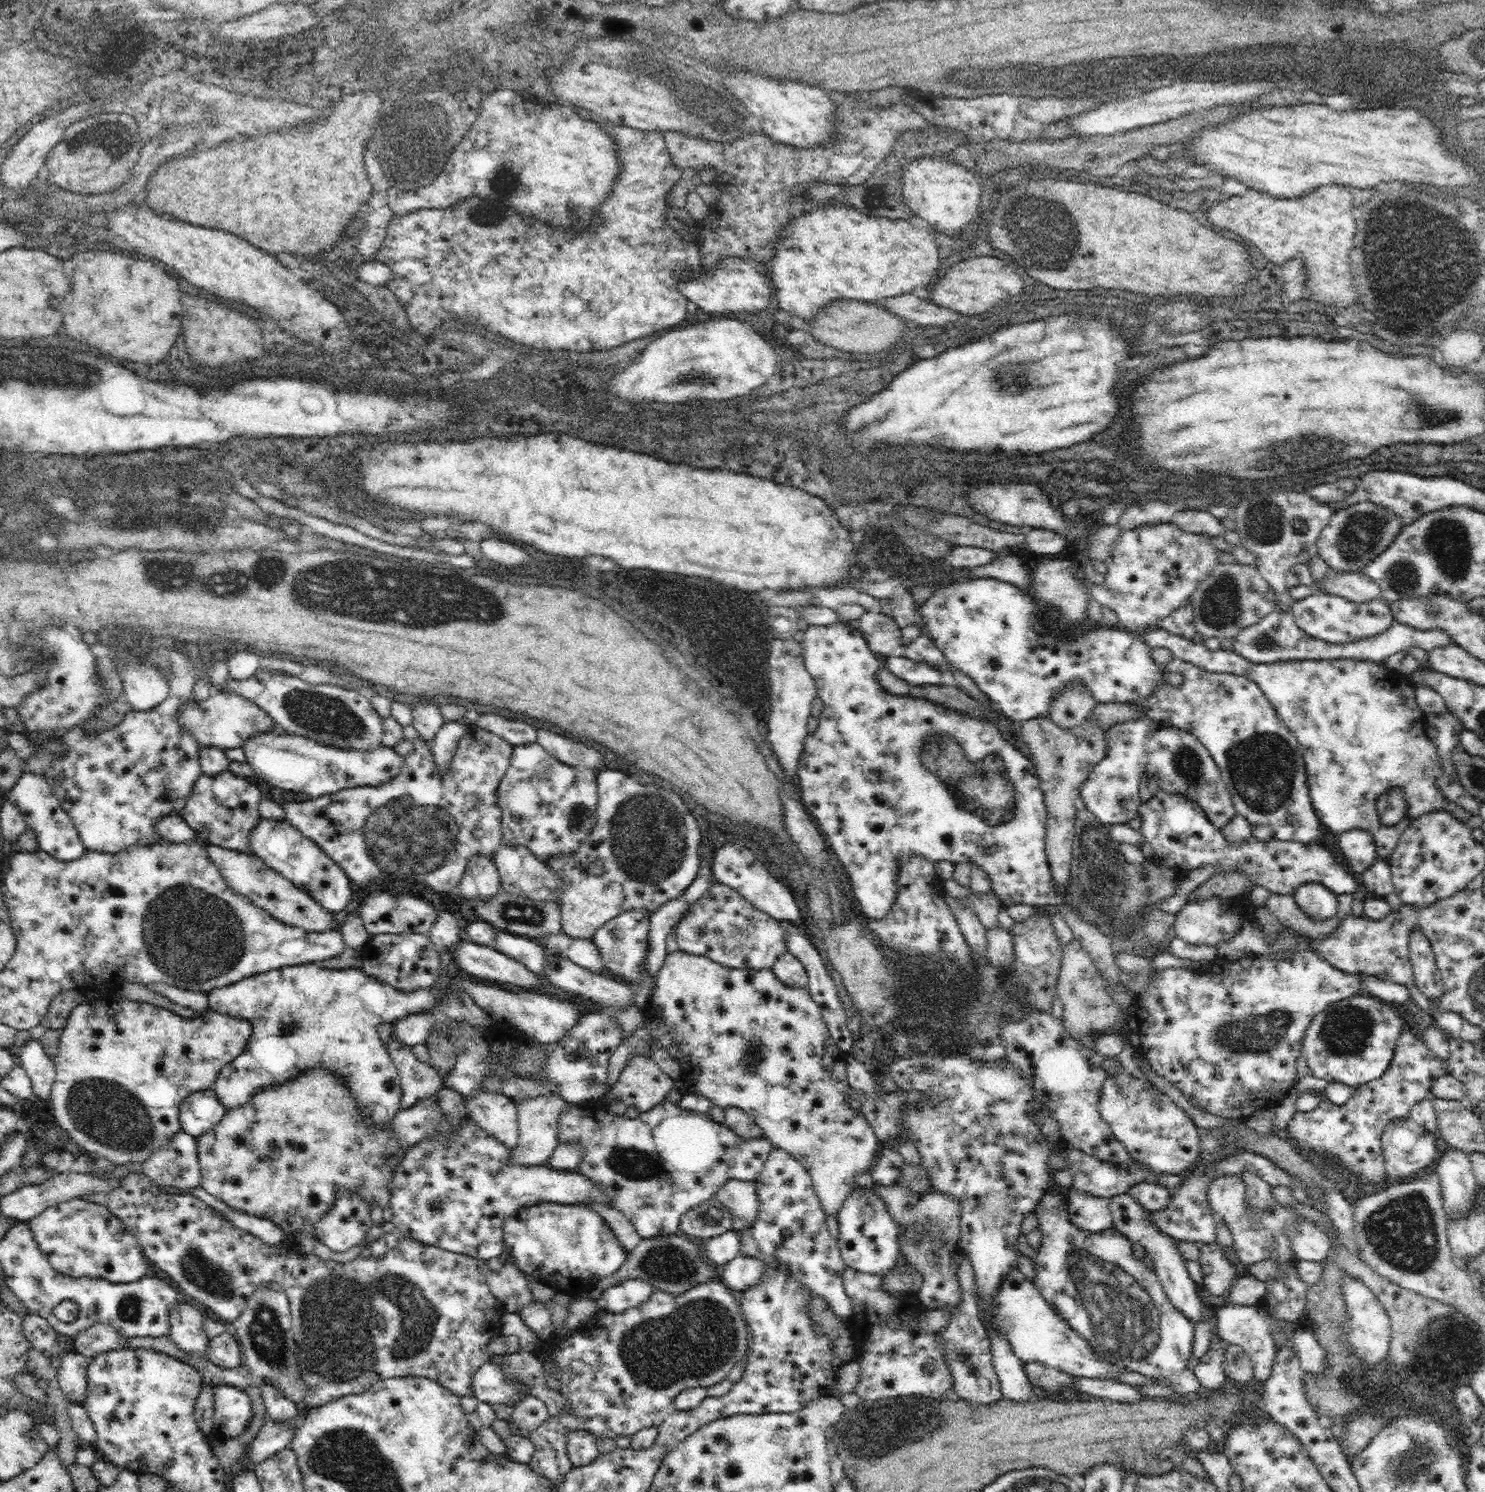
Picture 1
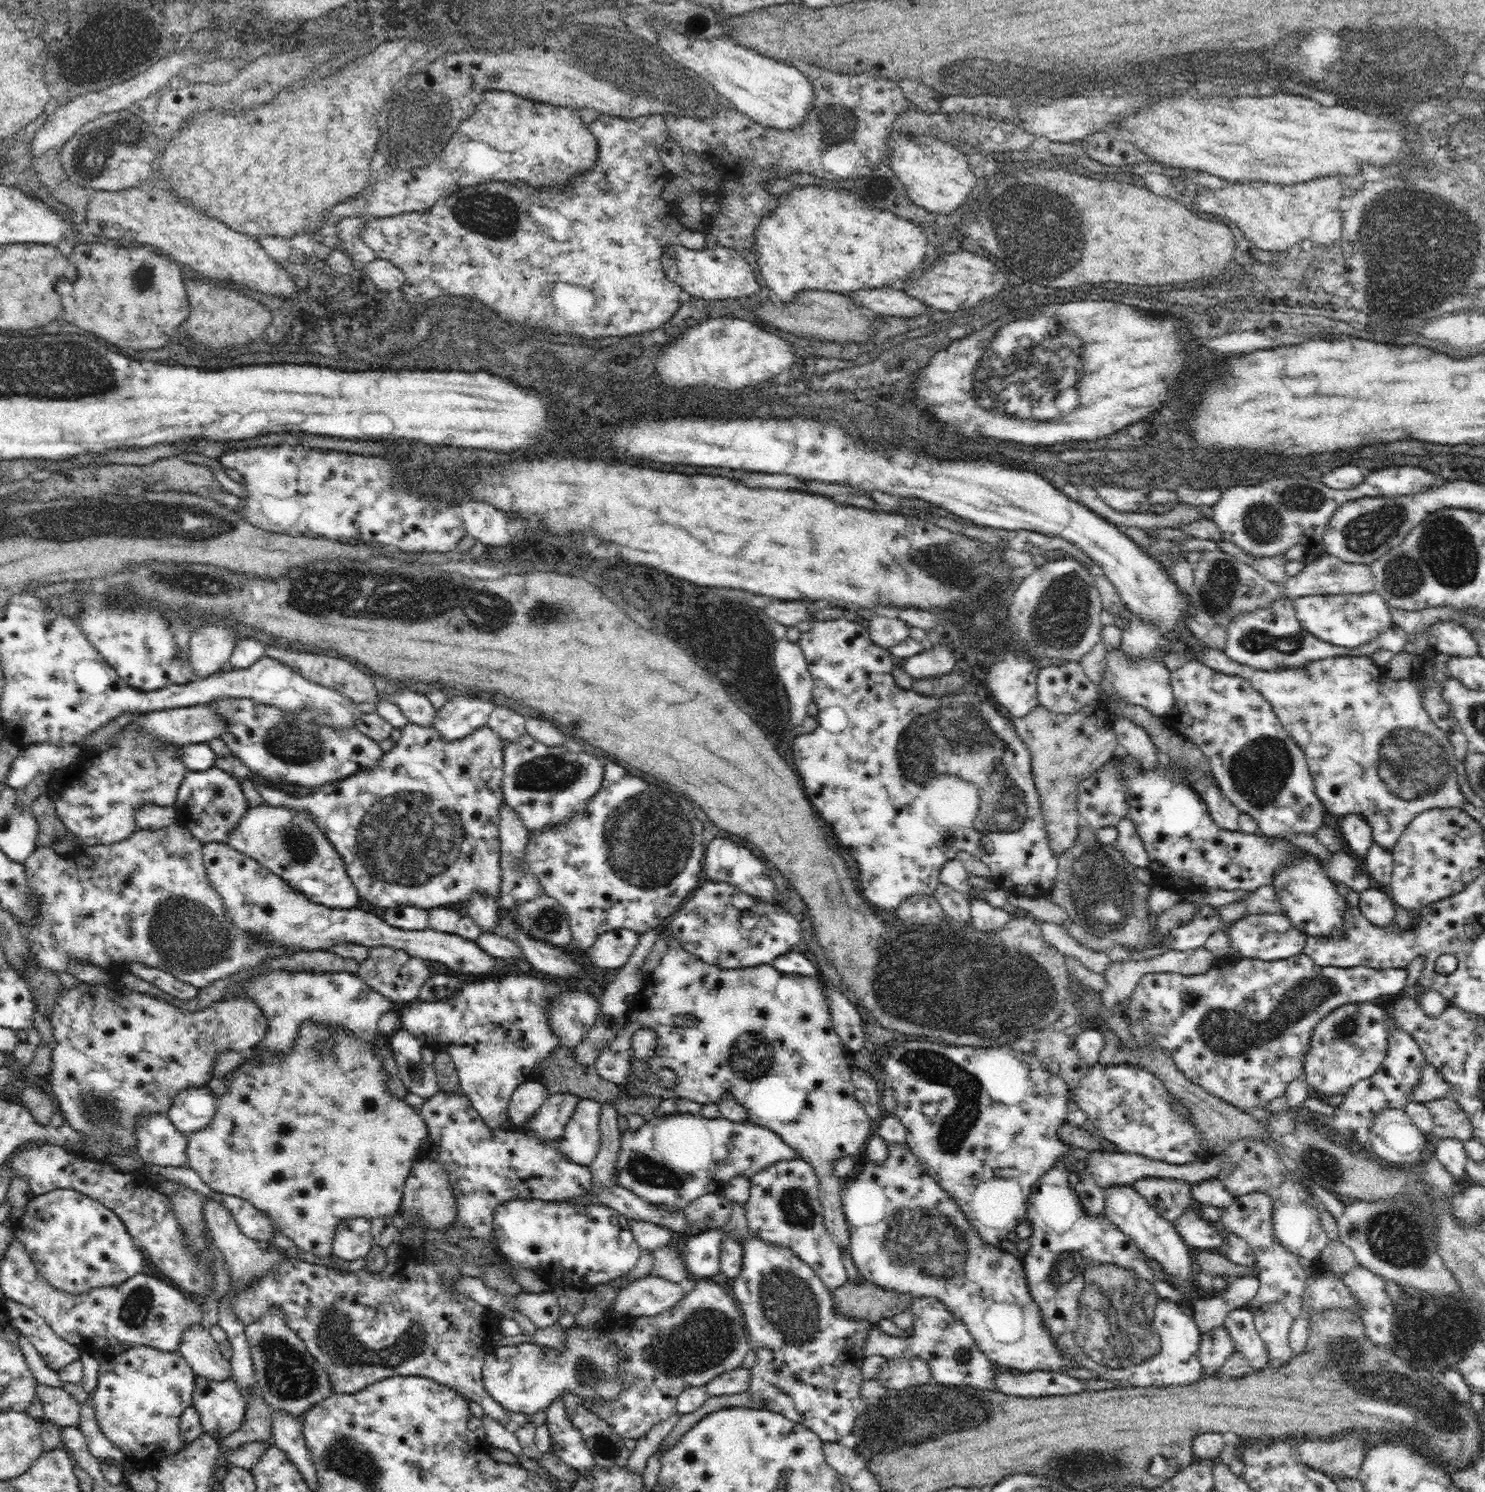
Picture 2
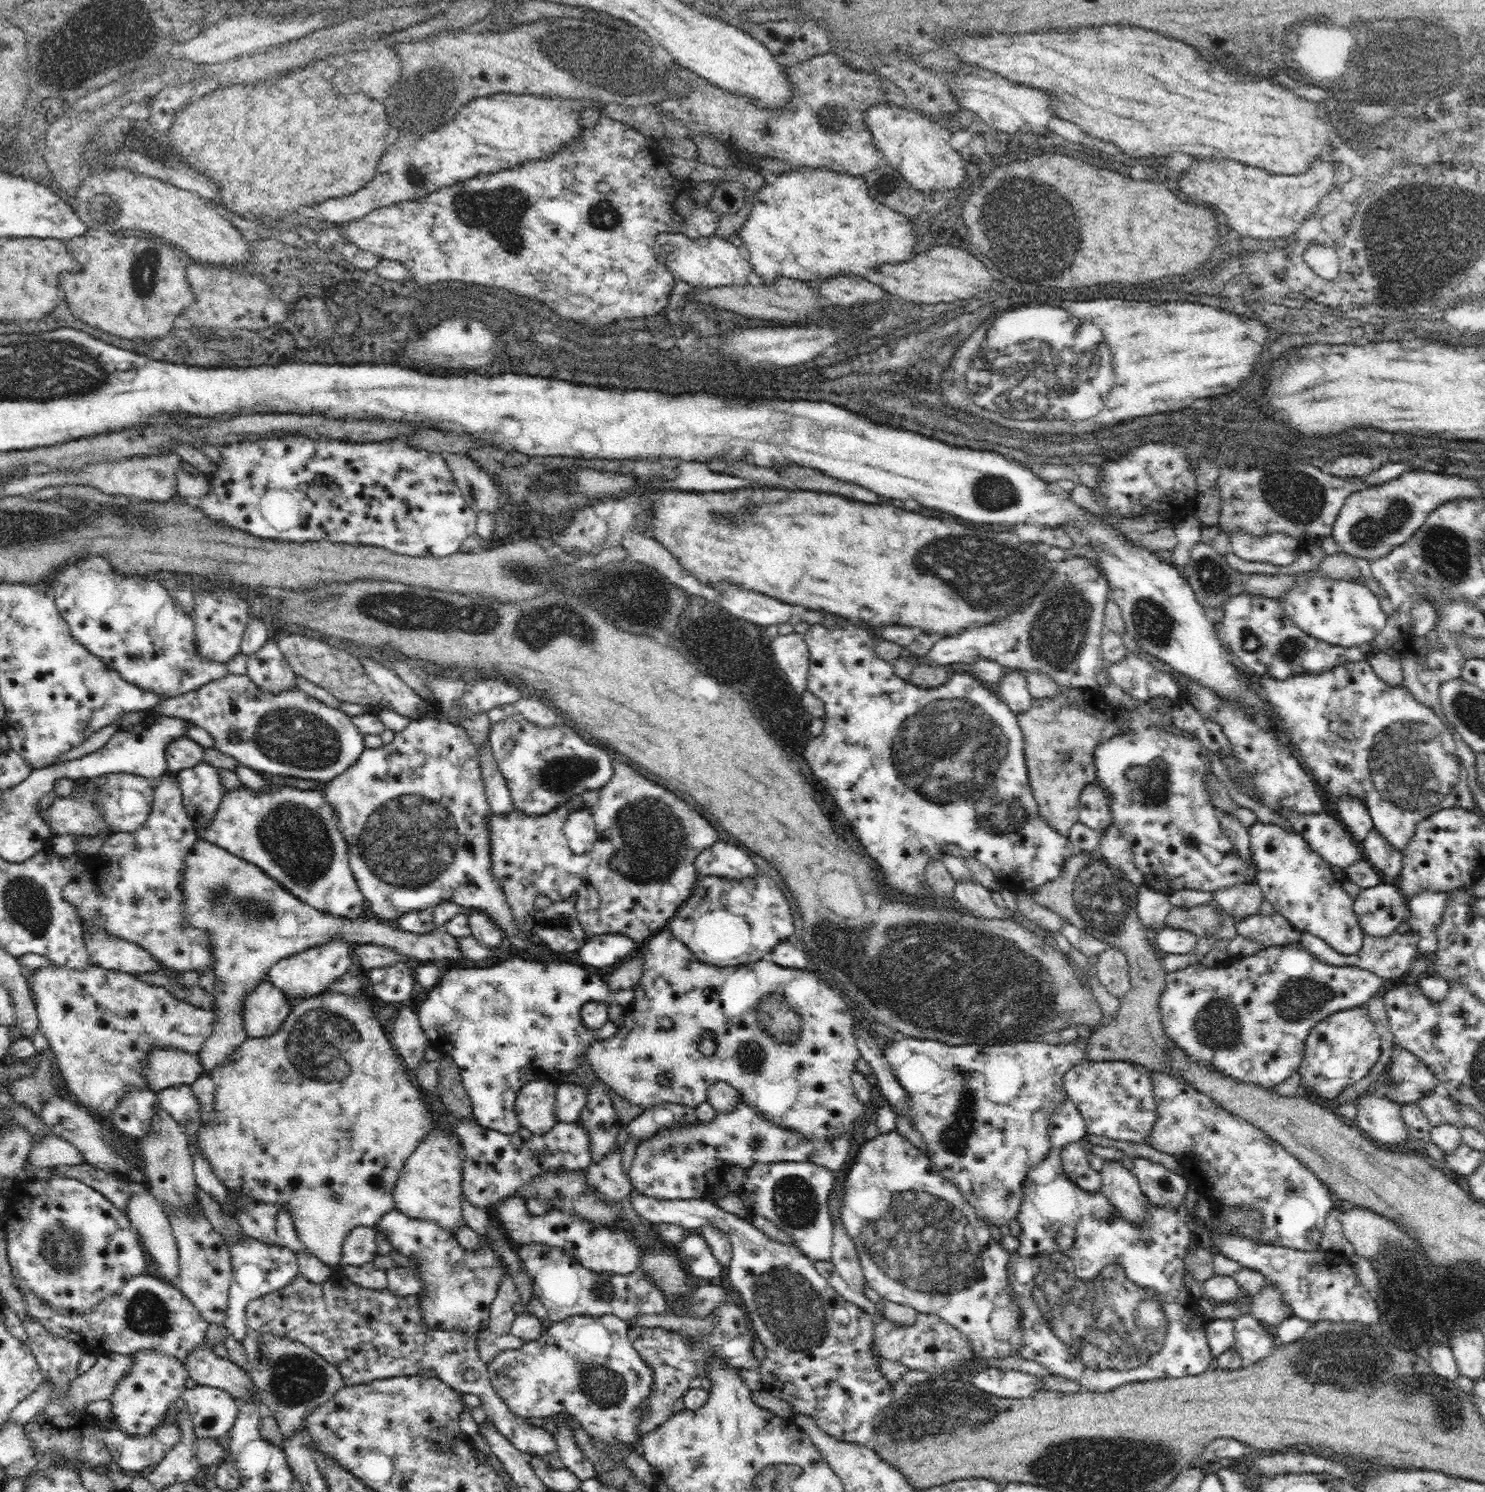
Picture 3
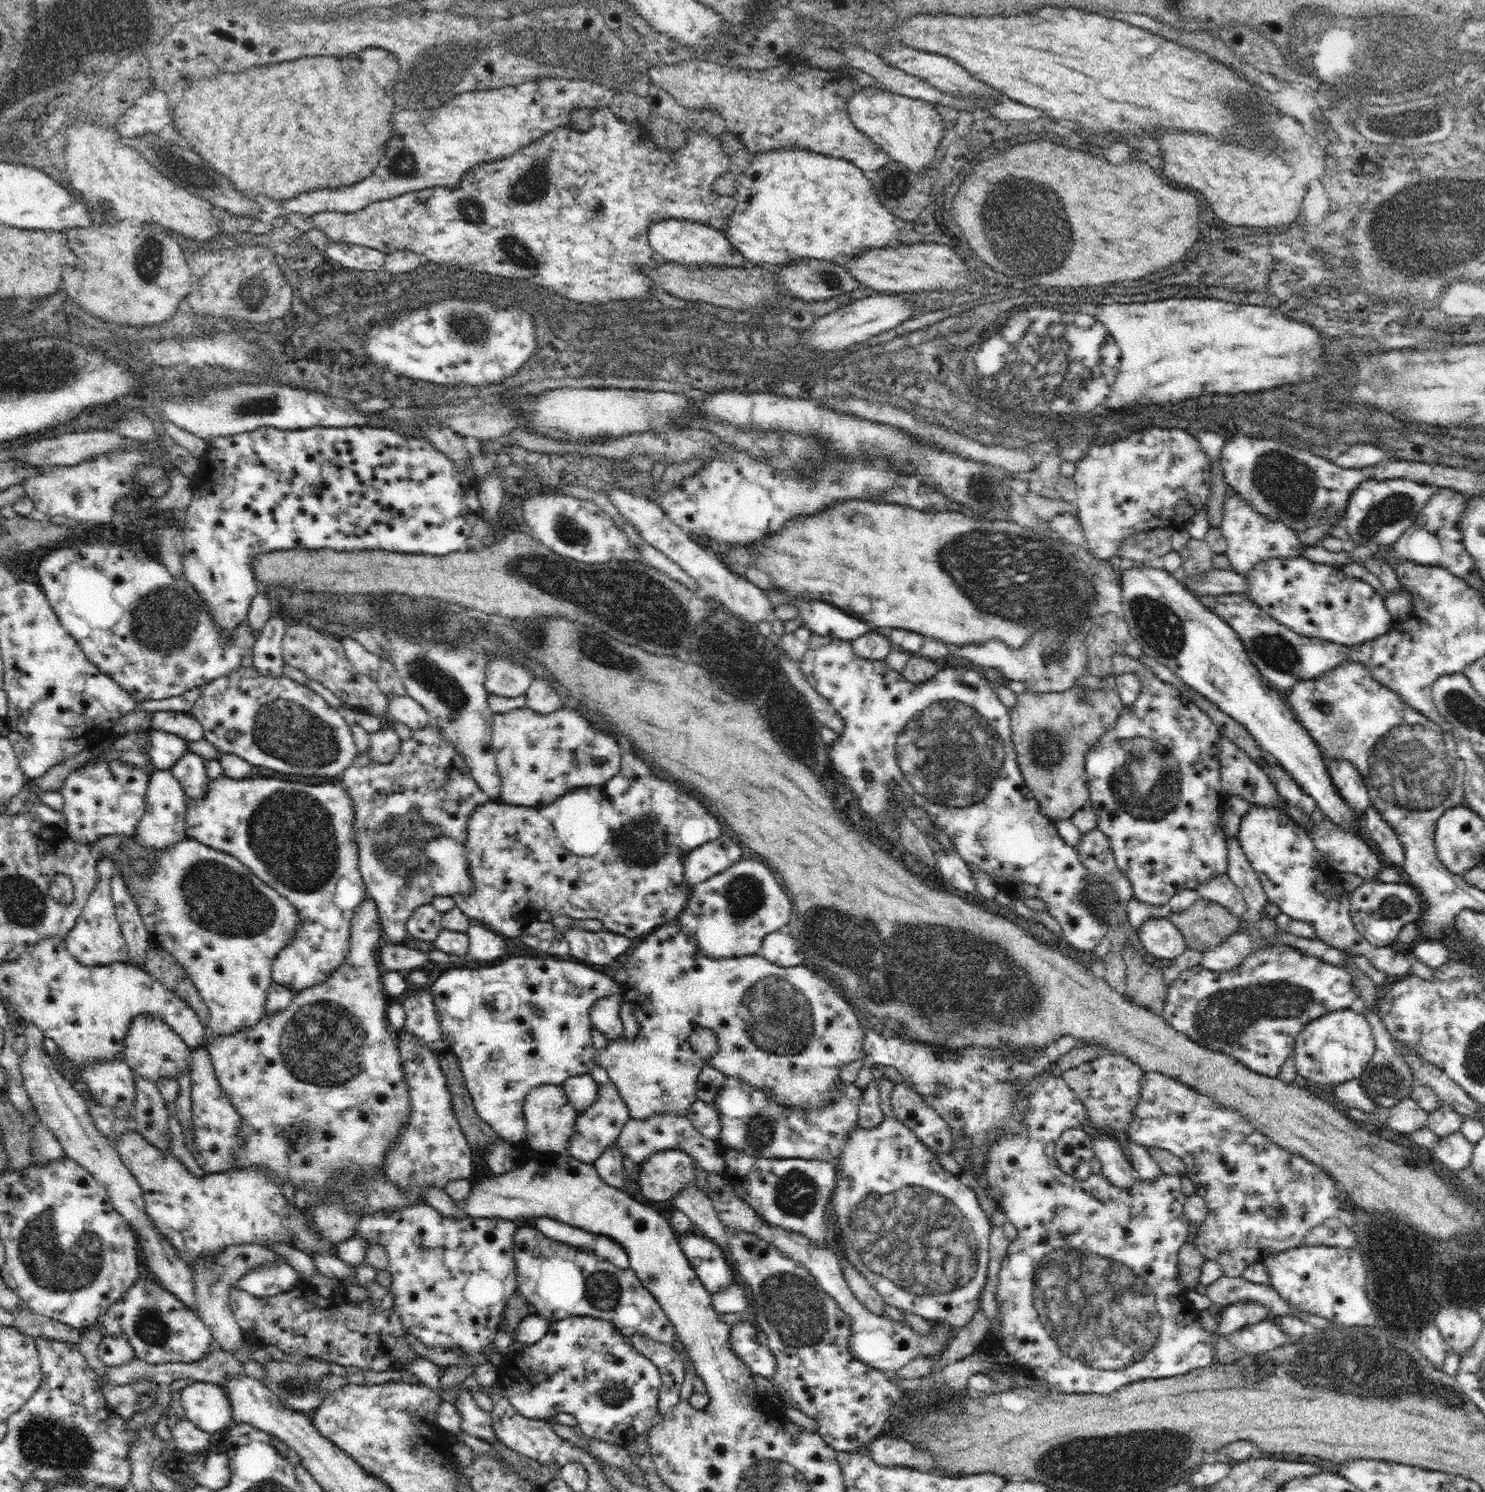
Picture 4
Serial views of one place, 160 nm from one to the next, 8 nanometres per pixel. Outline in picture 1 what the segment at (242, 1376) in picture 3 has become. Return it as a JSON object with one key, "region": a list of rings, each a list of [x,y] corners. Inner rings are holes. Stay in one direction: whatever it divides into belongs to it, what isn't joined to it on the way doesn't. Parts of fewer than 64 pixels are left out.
{"region":[[[176,1302],[168,1312],[169,1337],[172,1342],[190,1356],[201,1356],[208,1360],[209,1336],[204,1330],[203,1314],[189,1303]]]}

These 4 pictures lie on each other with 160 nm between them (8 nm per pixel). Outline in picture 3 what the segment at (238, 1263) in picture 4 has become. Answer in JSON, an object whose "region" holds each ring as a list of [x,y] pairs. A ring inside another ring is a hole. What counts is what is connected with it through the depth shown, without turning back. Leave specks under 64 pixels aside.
{"region":[[[157,1106],[156,1118],[152,1120],[150,1132],[141,1142],[148,1192],[163,1206],[168,1215],[180,1264],[180,1290],[200,1311],[210,1324],[224,1325],[230,1280],[232,1280],[232,1258],[222,1233],[213,1229],[212,1223],[199,1210],[197,1182],[193,1171],[193,1158],[189,1149],[187,1134],[166,1109]]]}

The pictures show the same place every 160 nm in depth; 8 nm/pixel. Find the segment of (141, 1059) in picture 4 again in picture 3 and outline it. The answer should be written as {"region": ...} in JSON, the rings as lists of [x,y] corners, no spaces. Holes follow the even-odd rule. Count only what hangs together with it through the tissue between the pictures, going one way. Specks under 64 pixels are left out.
{"region":[[[198,838],[185,856],[185,871],[179,886],[183,892],[185,922],[209,934],[215,964],[216,1003],[212,1010],[216,1011],[216,1024],[197,1055],[182,1050],[153,1050],[148,1054],[143,1077],[155,1093],[176,1085],[191,1085],[199,1074],[208,1076],[215,1068],[228,1064],[228,1060],[248,1039],[243,1003],[257,986],[267,980],[269,970],[279,960],[334,939],[344,939],[352,945],[372,943],[390,947],[408,955],[414,964],[416,960],[419,963],[463,958],[457,947],[458,939],[445,929],[414,934],[373,915],[363,914],[348,920],[326,914],[288,892],[255,864],[202,838]]]}

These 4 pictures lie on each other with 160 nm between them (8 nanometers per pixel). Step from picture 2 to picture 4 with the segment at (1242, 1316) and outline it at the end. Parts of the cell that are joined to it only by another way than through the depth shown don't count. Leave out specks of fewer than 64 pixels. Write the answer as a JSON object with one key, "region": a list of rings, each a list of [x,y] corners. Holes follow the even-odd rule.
{"region":[[[1272,1317],[1260,1320],[1258,1324],[1253,1324],[1252,1328],[1239,1328],[1227,1337],[1238,1353],[1244,1357],[1266,1353],[1286,1342],[1299,1339],[1299,1337],[1288,1338],[1288,1335],[1284,1335],[1279,1322]]]}

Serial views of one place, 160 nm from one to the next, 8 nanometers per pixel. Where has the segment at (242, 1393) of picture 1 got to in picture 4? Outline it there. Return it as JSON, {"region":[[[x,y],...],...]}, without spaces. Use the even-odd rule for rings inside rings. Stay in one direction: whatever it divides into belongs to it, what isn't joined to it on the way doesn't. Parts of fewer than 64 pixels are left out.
{"region":[[[196,1381],[180,1390],[180,1398],[185,1417],[200,1430],[214,1433],[233,1421],[231,1402],[217,1384]]]}

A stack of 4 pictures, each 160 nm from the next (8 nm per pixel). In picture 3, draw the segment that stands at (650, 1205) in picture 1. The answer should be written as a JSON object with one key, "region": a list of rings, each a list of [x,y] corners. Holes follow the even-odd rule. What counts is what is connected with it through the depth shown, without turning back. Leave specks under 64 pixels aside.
{"region":[[[742,1101],[732,1112],[717,1112],[716,1119],[708,1124],[673,1125],[638,1143],[628,1176],[634,1189],[653,1199],[710,1198],[715,1185],[724,1182],[725,1172],[732,1165],[747,1169],[756,1163],[810,1160],[829,1171],[841,1171],[850,1152],[850,1140],[851,1136],[846,1134],[812,1141],[761,1118],[752,1105]]]}

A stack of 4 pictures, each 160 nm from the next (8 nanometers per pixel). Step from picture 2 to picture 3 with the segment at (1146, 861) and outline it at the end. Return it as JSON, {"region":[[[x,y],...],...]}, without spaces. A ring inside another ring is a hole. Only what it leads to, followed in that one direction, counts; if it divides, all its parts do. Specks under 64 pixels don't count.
{"region":[[[1113,822],[1103,831],[1098,849],[1102,858],[1124,872],[1132,884],[1137,887],[1144,884],[1143,874],[1136,868],[1135,854],[1132,852],[1131,844],[1125,839],[1121,829]]]}

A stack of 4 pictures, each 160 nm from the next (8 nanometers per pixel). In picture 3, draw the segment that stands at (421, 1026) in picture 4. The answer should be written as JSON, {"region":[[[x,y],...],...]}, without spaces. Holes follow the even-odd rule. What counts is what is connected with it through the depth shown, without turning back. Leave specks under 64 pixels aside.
{"region":[[[419,1003],[404,1006],[392,1020],[393,1028],[389,1037],[394,1049],[404,1060],[406,1070],[415,1081],[417,1068],[424,1060],[424,1053],[430,1046],[432,1038],[426,1036],[420,1025]]]}

